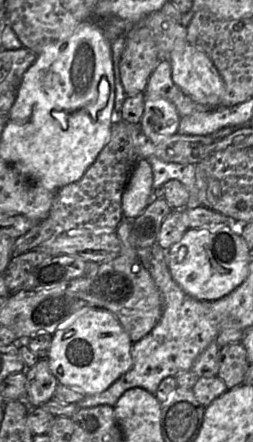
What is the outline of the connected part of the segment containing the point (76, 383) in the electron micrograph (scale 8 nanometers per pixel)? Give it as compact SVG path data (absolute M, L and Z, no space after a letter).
M83 307L52 335L47 360L58 383L85 395L95 395L107 390L132 368L133 344L110 311Z

